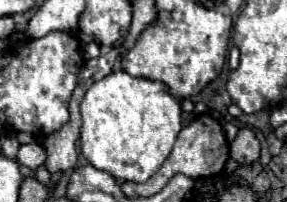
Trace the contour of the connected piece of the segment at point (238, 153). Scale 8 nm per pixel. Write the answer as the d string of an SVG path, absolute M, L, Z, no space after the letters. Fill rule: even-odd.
M240 127L236 139L230 143L230 157L240 163L254 163L260 159L260 141L250 127Z

